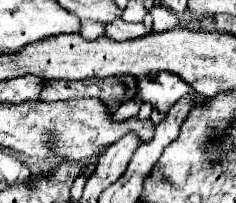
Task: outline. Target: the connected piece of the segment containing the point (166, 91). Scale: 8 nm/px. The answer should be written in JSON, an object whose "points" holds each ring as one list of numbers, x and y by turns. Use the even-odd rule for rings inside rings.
{"points":[[161,72,151,78,139,80,139,98,143,102,149,102,161,114,167,114,171,110,171,104,175,104,175,100,179,100,181,94,187,92,193,92,193,88,175,74]]}

